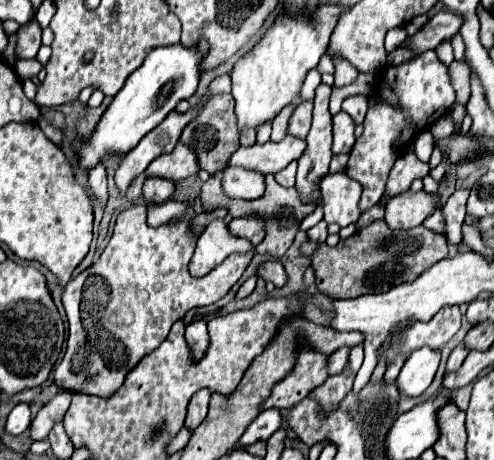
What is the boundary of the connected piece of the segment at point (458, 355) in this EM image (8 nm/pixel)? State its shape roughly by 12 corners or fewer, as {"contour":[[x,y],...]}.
{"contour":[[460,342],[446,364],[448,372],[454,372],[462,366],[470,350]]}

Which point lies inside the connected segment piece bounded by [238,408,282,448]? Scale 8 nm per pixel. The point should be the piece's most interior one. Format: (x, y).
(266, 423)

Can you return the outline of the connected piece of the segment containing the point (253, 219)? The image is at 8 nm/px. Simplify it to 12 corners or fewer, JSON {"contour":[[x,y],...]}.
{"contour":[[258,216],[230,222],[230,232],[248,238],[254,246],[264,240]]}

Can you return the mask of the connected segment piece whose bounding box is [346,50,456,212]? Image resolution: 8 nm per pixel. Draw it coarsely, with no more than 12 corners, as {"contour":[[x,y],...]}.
{"contour":[[434,50],[382,68],[380,96],[350,150],[346,174],[380,202],[388,172],[456,100]]}

